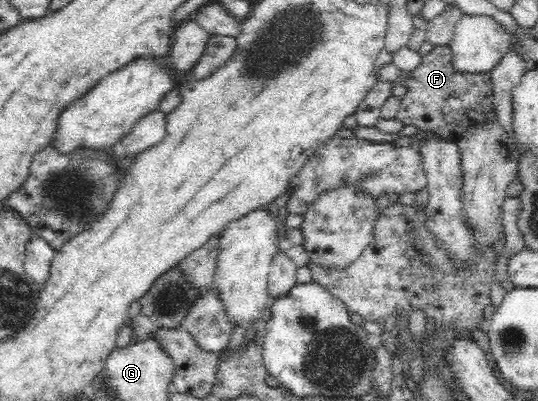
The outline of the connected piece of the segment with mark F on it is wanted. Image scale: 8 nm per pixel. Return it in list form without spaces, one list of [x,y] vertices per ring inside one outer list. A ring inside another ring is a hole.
[[[448,44],[434,46],[414,68],[407,84],[408,93],[400,98],[400,107],[394,118],[402,126],[416,126],[419,130],[437,134],[445,140],[457,142],[474,122],[469,112],[493,111],[493,84],[490,72],[470,74],[453,66],[452,52]]]

